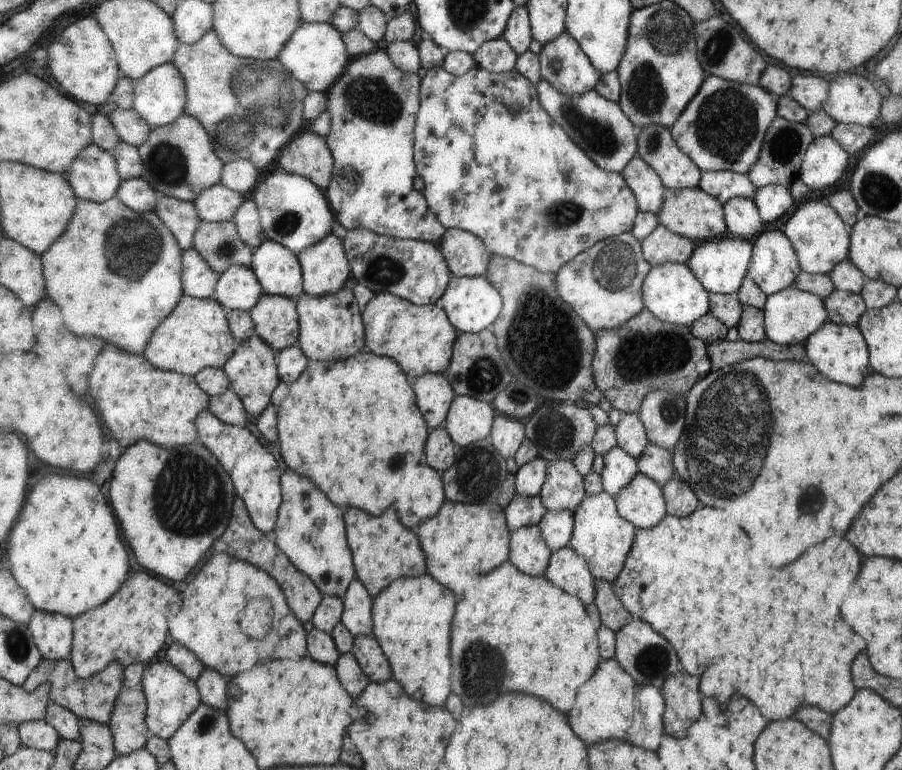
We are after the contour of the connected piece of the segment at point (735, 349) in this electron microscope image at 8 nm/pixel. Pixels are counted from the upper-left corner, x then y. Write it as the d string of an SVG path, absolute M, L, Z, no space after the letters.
M727 339L707 344L712 371L717 371L751 358L765 358L772 361L805 361L806 350L803 345L783 346L771 340L746 342Z

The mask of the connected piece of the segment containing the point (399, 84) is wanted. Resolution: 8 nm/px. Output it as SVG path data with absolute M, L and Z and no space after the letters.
M374 50L369 54L355 57L350 62L345 75L333 89L327 91L329 105L327 110L331 118L331 130L325 138L333 154L336 172L330 186L326 189L326 198L334 210L339 224L347 231L358 228L370 230L378 235L398 239L413 239L420 242L439 245L445 237L446 228L438 222L436 214L424 202L424 196L412 188L414 170L414 120L420 106L421 78L416 73L401 71L389 58L388 52Z

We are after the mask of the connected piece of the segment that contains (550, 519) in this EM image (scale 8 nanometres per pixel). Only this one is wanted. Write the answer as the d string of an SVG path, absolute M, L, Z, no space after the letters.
M550 509L537 525L541 527L541 535L545 542L553 551L557 551L568 546L572 540L575 521L573 511Z

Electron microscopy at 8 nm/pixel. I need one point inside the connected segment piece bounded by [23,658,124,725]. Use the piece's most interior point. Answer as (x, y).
(92, 699)

